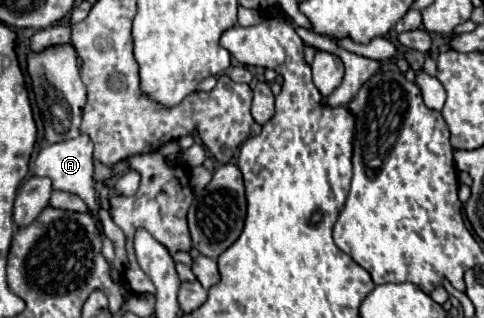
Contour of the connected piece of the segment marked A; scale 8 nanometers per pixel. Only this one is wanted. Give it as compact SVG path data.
M80 134L74 140L64 140L64 142L56 142L56 144L50 144L46 148L42 148L40 154L36 156L34 174L50 178L54 190L72 192L72 194L80 196L86 202L88 210L94 212L94 216L98 214L98 200L96 200L94 180L92 180L92 174L94 174L94 166L92 166L92 142L90 142L88 136Z

